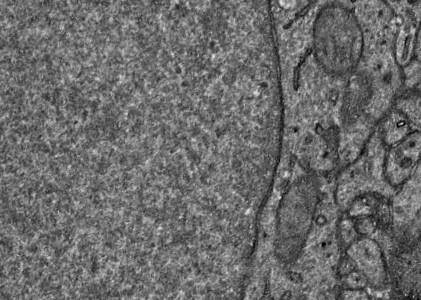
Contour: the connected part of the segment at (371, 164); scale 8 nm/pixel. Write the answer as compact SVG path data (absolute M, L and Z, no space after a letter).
M382 125L375 127L360 157L343 171L336 180L335 200L340 212L344 215L353 201L364 195L374 195L389 202L397 193L397 188L389 183L385 176L384 165L388 148L382 139Z

